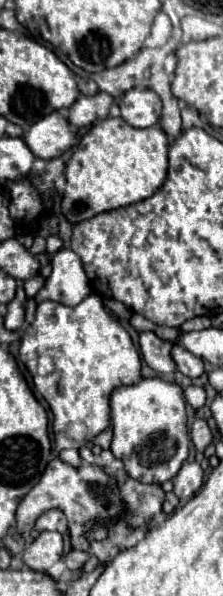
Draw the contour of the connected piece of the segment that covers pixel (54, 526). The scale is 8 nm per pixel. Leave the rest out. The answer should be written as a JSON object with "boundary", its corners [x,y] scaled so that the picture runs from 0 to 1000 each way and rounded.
{"boundary":[[[215,856],[197,859],[170,872],[161,872],[161,883],[152,883],[170,893],[197,893],[197,889],[251,889],[269,896],[296,893],[296,866],[269,859],[269,856]]]}

